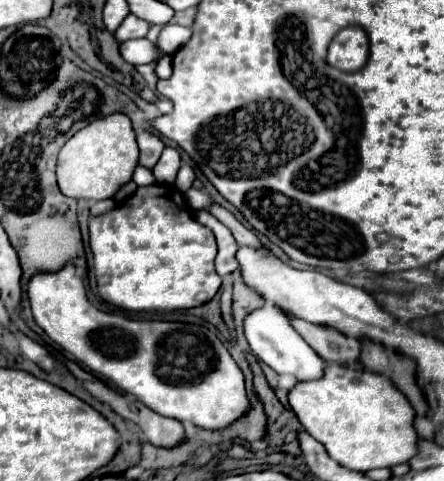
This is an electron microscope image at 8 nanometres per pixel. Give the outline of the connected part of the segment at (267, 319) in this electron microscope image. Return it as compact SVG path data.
M264 304L262 308L250 312L244 320L244 334L246 334L246 340L252 348L252 352L262 362L266 362L274 372L290 374L298 382L322 378L326 362L300 338L300 334L296 334L292 330L292 326L288 326L288 318L284 316L284 312L280 308L276 308L272 304Z

